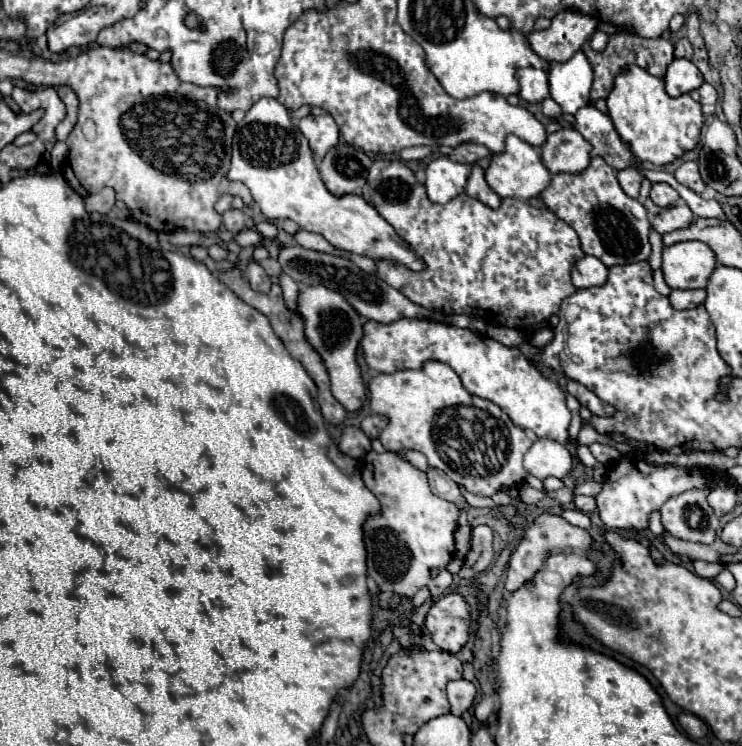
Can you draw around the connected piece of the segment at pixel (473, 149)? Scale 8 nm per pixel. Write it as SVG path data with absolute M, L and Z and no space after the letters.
M462 143L458 147L452 149L452 153L448 155L452 161L464 161L464 163L476 163L482 157L488 157L490 151L484 145L476 145L476 143Z

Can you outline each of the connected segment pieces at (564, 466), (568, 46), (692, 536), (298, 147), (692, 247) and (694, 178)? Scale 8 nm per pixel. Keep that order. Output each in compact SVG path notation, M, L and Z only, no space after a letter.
M536 439L524 455L524 467L538 479L564 479L572 471L572 455L564 443L554 439Z
M562 9L544 31L528 33L530 49L550 63L568 61L596 31L598 21L576 9Z
M708 487L690 489L670 497L662 507L662 525L674 537L698 543L712 543L720 527L720 519L708 503Z
M260 99L238 123L232 143L232 167L228 171L228 179L242 181L268 219L288 217L302 229L322 235L340 251L364 255L376 261L394 261L410 271L426 269L426 263L414 253L414 249L400 239L394 227L362 195L334 195L326 189L316 167L316 153L296 123L292 123L288 109L276 99Z
M680 241L662 251L662 273L672 289L704 289L716 257L702 241Z
M684 161L684 163L676 169L674 177L678 179L678 183L686 185L688 189L692 189L692 191L696 191L696 193L704 191L704 181L702 181L702 177L700 177L700 171L698 171L696 161Z

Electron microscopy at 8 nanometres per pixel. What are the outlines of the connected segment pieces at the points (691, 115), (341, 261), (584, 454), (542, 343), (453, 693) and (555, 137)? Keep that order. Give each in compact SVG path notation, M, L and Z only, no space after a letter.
M638 65L624 67L616 75L614 87L606 97L606 105L620 139L630 147L634 159L638 161L666 165L694 149L700 141L700 129L704 123L702 107L690 95L670 97L664 91L664 81L652 77Z
M288 245L288 247L280 249L278 261L280 261L282 271L286 275L290 275L294 281L298 281L302 285L324 285L332 291L338 291L366 319L388 323L388 321L396 321L400 317L432 317L432 311L412 303L398 289L384 283L378 275L362 271L356 263L352 263L346 257L312 251L312 249L300 247L300 245Z
M579 445L577 448L577 456L580 462L589 468L594 468L597 464L597 460L591 454L589 448L584 445Z
M549 327L537 330L530 341L535 347L545 347L553 339L553 331Z
M466 679L450 681L448 683L448 699L450 699L450 705L452 705L450 711L456 713L456 715L462 715L466 709L472 707L474 695L476 695L476 689L470 681L466 681Z
M564 127L546 135L540 159L552 173L580 173L590 163L592 145L574 129Z

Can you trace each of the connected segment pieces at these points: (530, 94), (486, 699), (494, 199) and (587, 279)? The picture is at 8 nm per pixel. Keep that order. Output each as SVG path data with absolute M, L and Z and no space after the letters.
M533 67L520 68L516 71L516 79L520 83L520 97L524 101L542 101L548 97L548 75L543 70Z
M496 695L484 696L474 707L474 717L481 723L484 723L488 717L497 710L498 699Z
M472 165L472 173L470 173L468 181L466 181L466 195L472 197L472 199L482 201L484 205L488 205L488 207L492 207L492 209L498 209L500 203L502 203L500 195L494 193L494 191L490 189L490 185L486 183L486 179L484 179L484 169L482 169L480 165Z
M584 255L582 259L578 259L572 267L572 283L574 287L596 287L596 285L604 285L608 277L608 267L598 261L592 255Z

